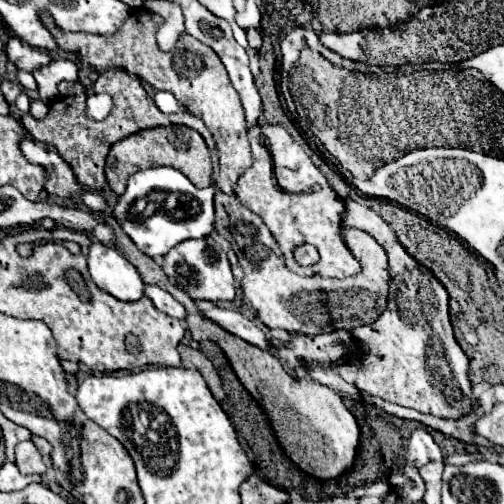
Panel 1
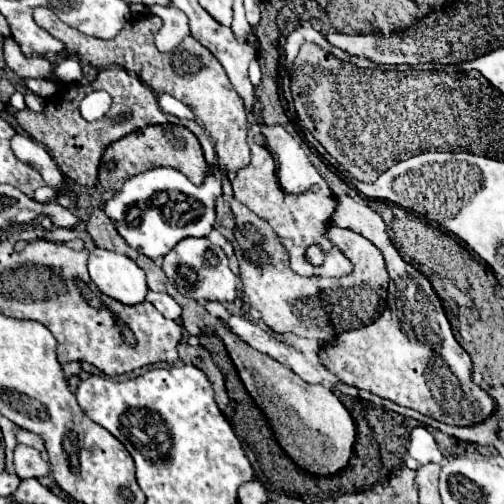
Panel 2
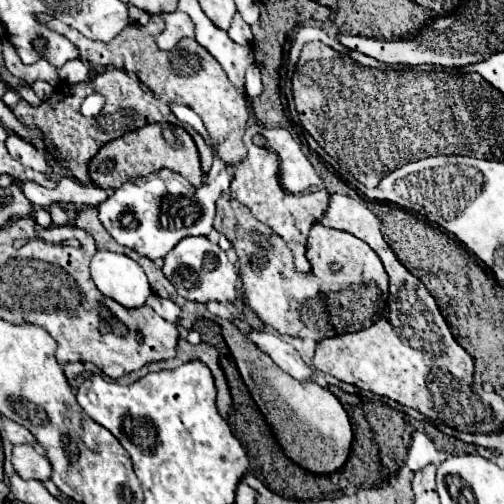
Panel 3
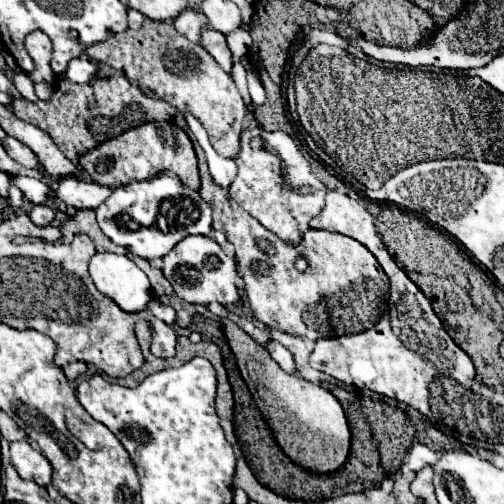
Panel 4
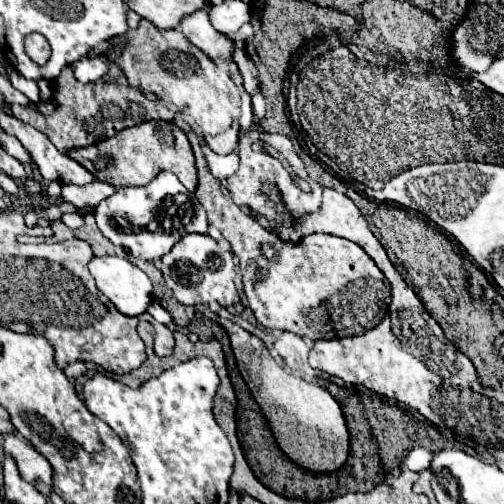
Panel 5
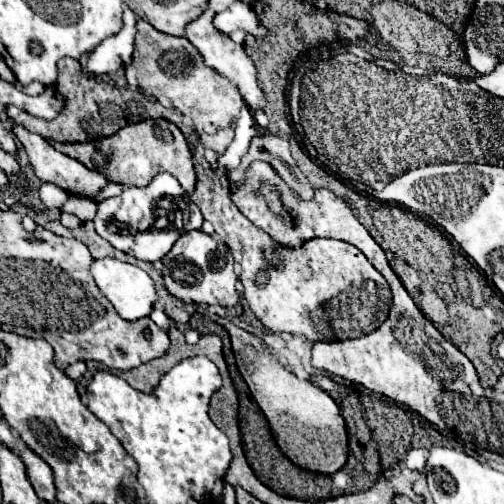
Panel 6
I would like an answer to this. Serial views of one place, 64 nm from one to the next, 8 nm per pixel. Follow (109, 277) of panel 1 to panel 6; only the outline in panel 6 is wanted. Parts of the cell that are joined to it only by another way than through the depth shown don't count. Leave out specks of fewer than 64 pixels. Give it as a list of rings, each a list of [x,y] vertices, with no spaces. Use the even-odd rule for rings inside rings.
[[[102,258],[102,260],[94,260],[90,272],[92,272],[94,280],[96,280],[96,286],[112,302],[112,306],[116,308],[120,318],[124,318],[128,322],[136,322],[140,318],[150,316],[152,306],[156,302],[156,290],[154,290],[152,278],[142,268],[120,262],[116,258]]]

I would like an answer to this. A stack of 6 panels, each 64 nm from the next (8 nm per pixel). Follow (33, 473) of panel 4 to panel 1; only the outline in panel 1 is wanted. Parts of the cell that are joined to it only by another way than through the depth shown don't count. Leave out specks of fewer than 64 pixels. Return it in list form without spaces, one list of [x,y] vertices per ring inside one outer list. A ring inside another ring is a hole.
[[[24,440],[16,446],[16,466],[20,468],[20,474],[24,476],[32,476],[32,474],[44,474],[46,472],[46,464],[40,458],[40,452],[36,450],[36,446],[30,440]]]

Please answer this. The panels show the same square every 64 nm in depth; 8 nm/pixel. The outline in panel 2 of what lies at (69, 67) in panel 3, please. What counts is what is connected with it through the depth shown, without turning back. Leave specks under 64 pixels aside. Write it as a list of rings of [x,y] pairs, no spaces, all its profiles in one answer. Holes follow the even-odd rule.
[[[66,58],[64,62],[60,62],[60,64],[54,68],[54,74],[56,74],[56,78],[58,78],[60,82],[64,82],[64,84],[76,84],[76,82],[80,82],[82,76],[84,76],[80,62],[74,60],[74,58]]]

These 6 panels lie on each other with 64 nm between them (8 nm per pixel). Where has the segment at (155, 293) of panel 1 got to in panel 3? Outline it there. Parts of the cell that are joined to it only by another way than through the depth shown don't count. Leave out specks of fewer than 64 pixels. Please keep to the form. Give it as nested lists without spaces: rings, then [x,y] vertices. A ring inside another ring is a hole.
[[[152,294],[152,296],[146,300],[146,304],[148,304],[158,316],[162,316],[162,318],[168,320],[168,322],[176,322],[178,316],[180,316],[180,308],[178,308],[172,300],[162,300],[162,298],[156,296],[156,294]]]

